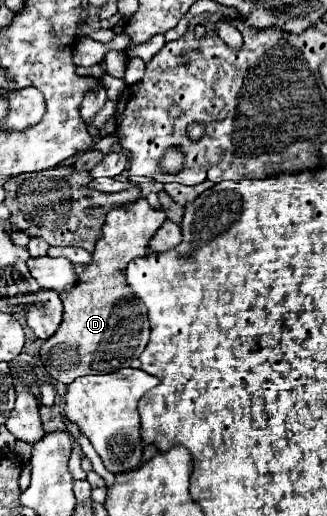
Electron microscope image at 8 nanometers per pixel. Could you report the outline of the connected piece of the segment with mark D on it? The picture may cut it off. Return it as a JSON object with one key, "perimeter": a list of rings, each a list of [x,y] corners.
{"perimeter":[[[138,198],[132,208],[116,208],[106,216],[102,238],[96,242],[92,264],[78,276],[76,290],[62,294],[64,320],[54,336],[50,336],[42,348],[40,358],[48,374],[68,386],[80,376],[108,374],[120,368],[130,368],[148,344],[150,324],[144,304],[128,292],[124,282],[124,270],[134,256],[146,256],[150,252],[150,240],[164,224],[166,214],[150,208],[144,198]]]}

